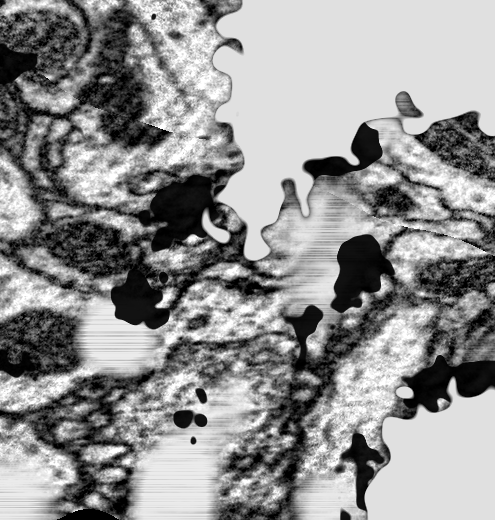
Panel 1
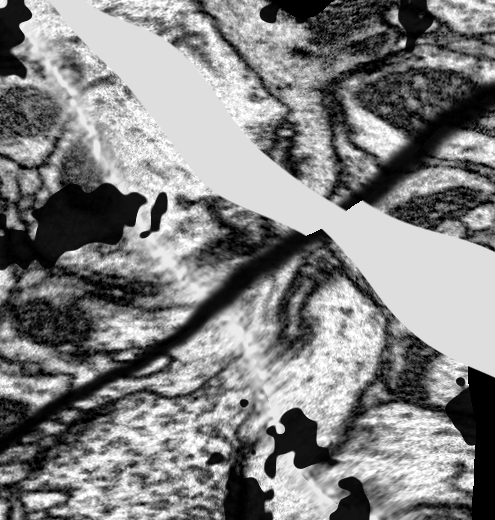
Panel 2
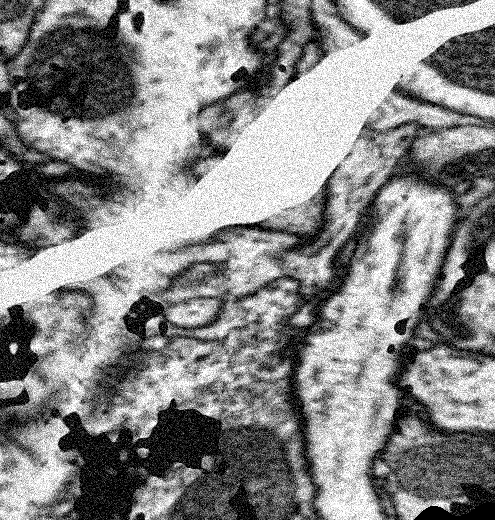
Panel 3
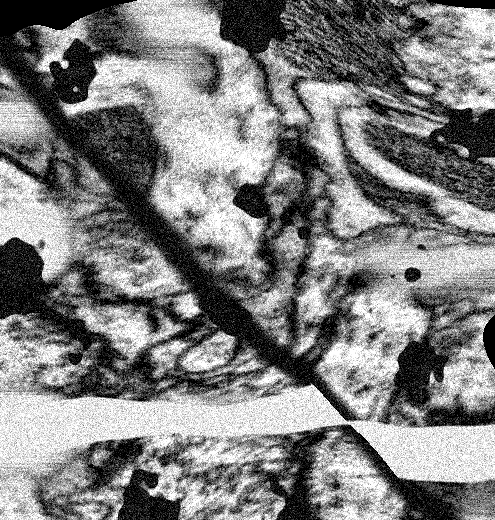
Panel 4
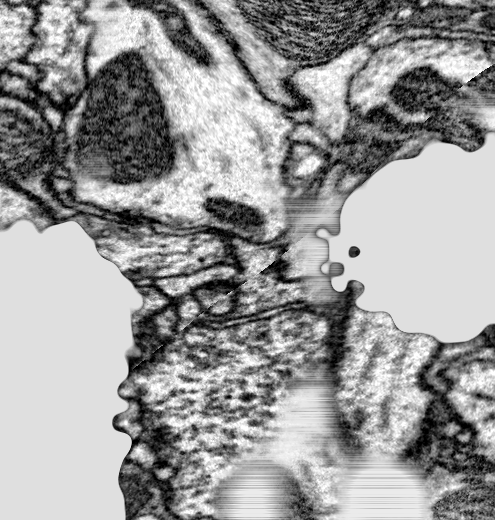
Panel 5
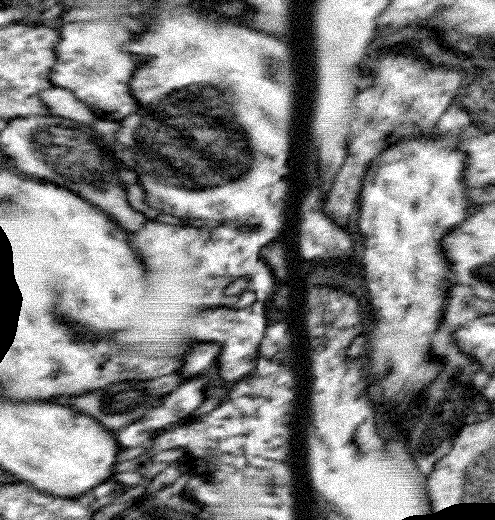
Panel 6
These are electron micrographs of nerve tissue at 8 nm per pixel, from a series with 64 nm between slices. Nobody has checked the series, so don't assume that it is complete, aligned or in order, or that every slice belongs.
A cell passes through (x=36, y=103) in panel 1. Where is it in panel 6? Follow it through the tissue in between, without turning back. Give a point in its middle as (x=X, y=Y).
(x=91, y=67)

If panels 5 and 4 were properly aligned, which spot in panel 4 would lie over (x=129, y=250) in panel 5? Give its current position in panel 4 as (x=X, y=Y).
(x=150, y=250)

